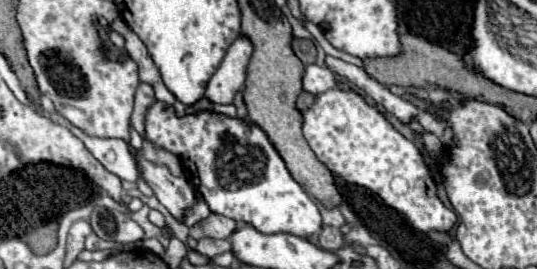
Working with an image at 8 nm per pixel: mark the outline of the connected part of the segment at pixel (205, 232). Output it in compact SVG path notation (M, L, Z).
M210 214L208 218L194 224L192 228L194 228L192 238L196 238L196 240L200 240L200 238L228 238L236 230L236 222L226 216L220 216L220 214Z

